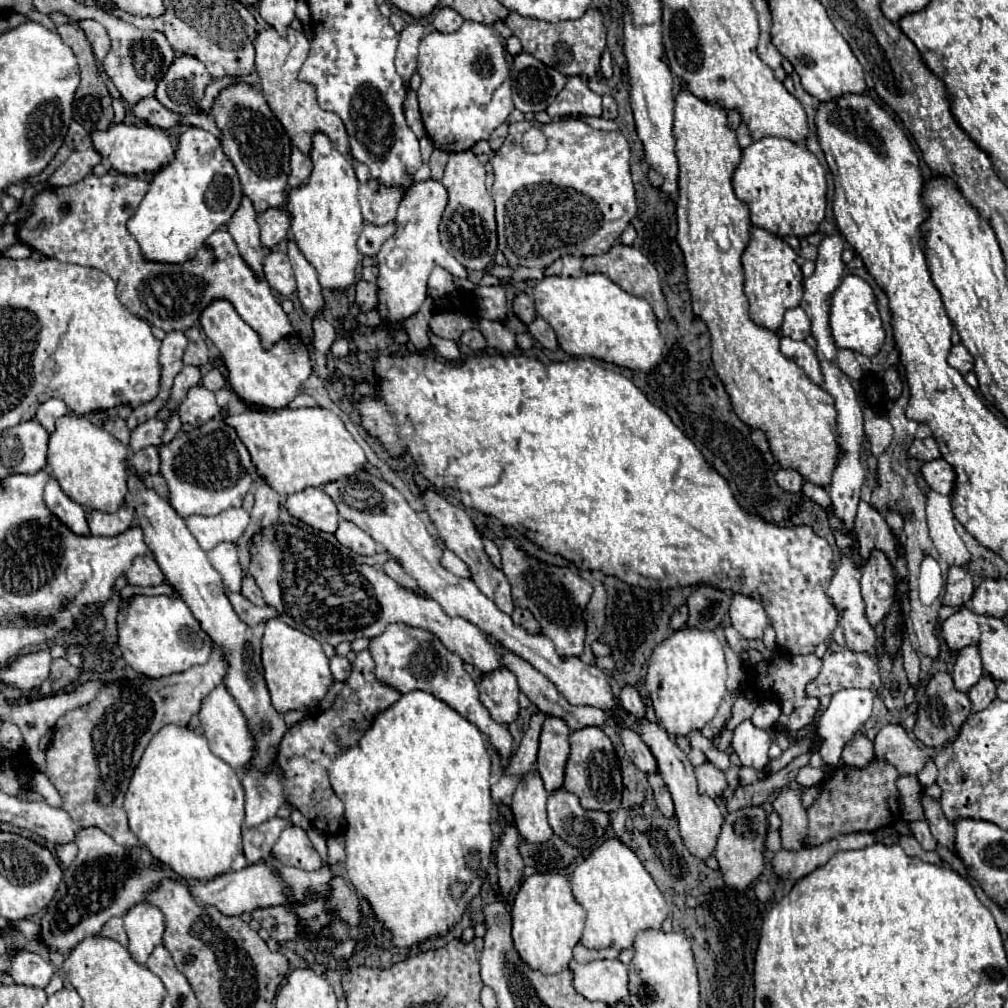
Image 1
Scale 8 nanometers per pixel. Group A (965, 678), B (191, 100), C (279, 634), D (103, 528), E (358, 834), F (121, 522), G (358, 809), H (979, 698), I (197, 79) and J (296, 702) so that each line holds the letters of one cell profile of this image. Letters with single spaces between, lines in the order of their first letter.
A
B I
C J
D F
E G
H

